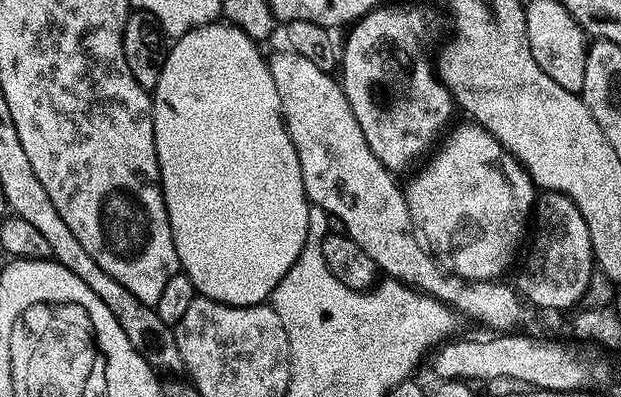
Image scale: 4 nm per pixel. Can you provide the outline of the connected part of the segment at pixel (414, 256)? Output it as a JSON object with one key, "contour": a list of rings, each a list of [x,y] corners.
{"contour":[[[291,52],[271,55],[270,65],[274,84],[278,87],[280,112],[284,115],[284,123],[294,140],[294,148],[300,157],[304,173],[304,187],[309,199],[321,206],[333,218],[342,220],[348,229],[348,237],[360,245],[362,252],[379,268],[381,275],[393,282],[401,282],[422,294],[437,298],[445,306],[452,307],[457,315],[473,318],[490,326],[494,332],[516,332],[524,322],[524,306],[526,302],[515,289],[499,282],[466,282],[456,277],[443,265],[436,263],[437,255],[422,241],[418,227],[408,207],[408,195],[399,186],[397,179],[374,156],[370,144],[366,144],[366,136],[350,108],[350,100],[344,95],[343,85],[333,75],[322,72],[306,60],[306,56],[298,56]]]}

